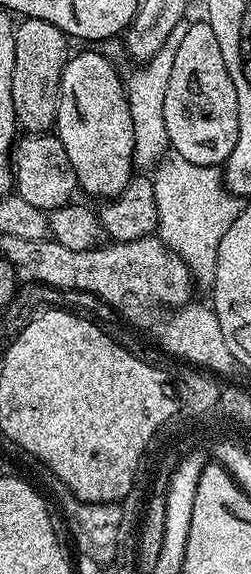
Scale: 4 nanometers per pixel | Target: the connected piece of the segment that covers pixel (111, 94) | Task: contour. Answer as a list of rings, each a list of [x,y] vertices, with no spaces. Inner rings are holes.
[[[80,53],[69,56],[60,76],[60,102],[54,126],[66,155],[70,155],[70,167],[74,167],[76,184],[92,197],[111,199],[117,197],[134,176],[135,137],[130,117],[125,82],[116,69],[100,53]]]

